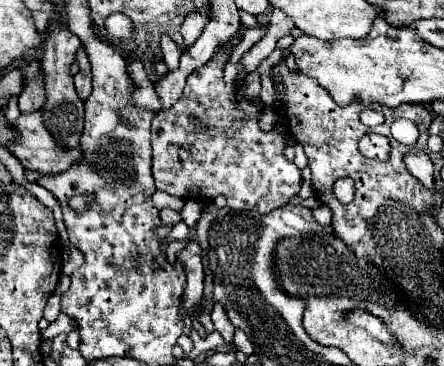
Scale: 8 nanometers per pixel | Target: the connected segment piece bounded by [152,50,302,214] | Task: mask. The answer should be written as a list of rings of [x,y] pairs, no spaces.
[[[220,50],[216,56],[204,64],[202,68],[194,70],[184,86],[180,100],[168,108],[160,110],[152,118],[152,176],[158,190],[164,190],[172,196],[188,198],[216,198],[224,194],[228,206],[232,210],[256,210],[260,214],[268,214],[276,206],[288,204],[292,196],[300,192],[302,174],[294,162],[288,162],[284,156],[284,136],[278,130],[262,132],[258,126],[260,110],[250,104],[244,96],[236,96],[236,86],[226,86],[222,80],[224,64],[228,62],[228,52]]]

